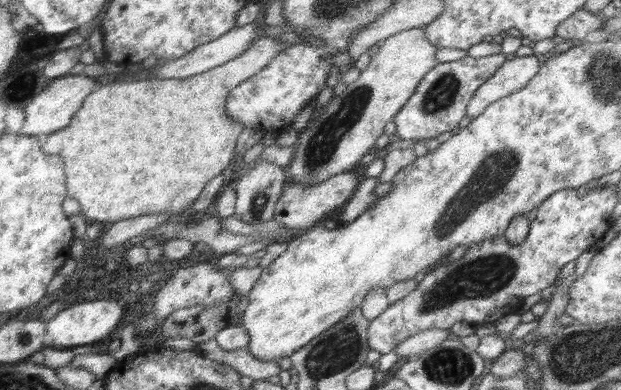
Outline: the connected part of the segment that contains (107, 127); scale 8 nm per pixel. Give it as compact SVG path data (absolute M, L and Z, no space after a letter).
M260 36L254 42L251 42L249 47L246 47L236 58L230 59L224 64L215 66L211 70L186 77L183 79L176 78L150 78L150 80L140 80L133 82L126 82L119 80L113 84L102 86L98 90L94 90L86 99L85 104L78 110L78 113L74 115L69 125L62 130L54 134L50 134L50 138L43 138L46 148L44 148L45 155L62 157L66 166L66 178L70 180L70 198L78 201L80 204L80 214L84 212L84 216L89 222L99 222L102 224L114 223L122 221L123 219L142 217L148 214L171 214L173 217L178 217L186 209L190 208L190 205L198 198L198 195L202 192L204 185L210 182L212 178L218 176L220 172L223 172L224 168L227 168L228 164L231 164L230 158L234 154L234 146L236 146L236 140L238 140L238 134L244 130L243 124L240 122L233 122L228 115L226 115L226 98L228 94L237 88L242 82L245 82L250 77L254 77L254 74L261 73L265 66L281 53L284 49L287 49L288 44L272 39L271 37Z

